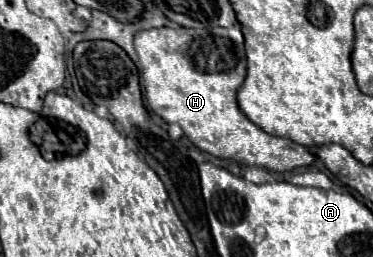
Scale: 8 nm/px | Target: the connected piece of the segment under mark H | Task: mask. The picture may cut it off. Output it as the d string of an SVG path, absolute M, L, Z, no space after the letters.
M239 25L233 27L203 27L203 29L143 29L135 33L135 51L139 57L139 73L145 85L145 97L149 109L161 117L165 123L177 123L185 137L201 151L211 153L219 159L233 159L237 163L263 167L267 171L293 171L295 167L305 167L315 161L315 155L305 147L293 143L291 139L267 135L263 129L253 125L235 103L235 93L245 77L245 49L243 33Z

